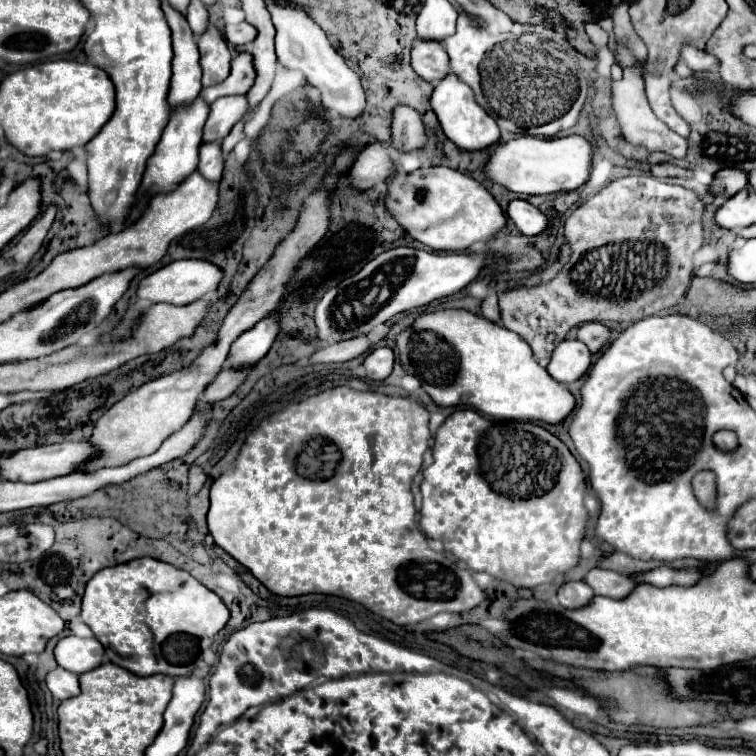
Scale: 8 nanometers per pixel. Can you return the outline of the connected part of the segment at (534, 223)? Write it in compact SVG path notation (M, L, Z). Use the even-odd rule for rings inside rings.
M512 200L508 204L508 218L516 224L520 234L536 236L548 226L548 218L526 200Z

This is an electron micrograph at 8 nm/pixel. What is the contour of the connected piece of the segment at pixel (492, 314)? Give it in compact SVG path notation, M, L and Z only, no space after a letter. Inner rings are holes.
M496 282L490 284L490 294L484 298L482 302L482 316L492 320L492 322L498 322L500 320L500 310L498 310L498 296L496 296Z

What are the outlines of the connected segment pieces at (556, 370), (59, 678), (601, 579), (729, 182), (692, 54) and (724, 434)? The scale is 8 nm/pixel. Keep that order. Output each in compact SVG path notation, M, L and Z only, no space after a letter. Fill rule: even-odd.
M568 338L554 348L546 370L554 380L562 384L570 384L586 374L590 362L592 362L592 354L586 348L586 344L582 344L580 340Z
M56 668L56 670L48 672L46 684L56 700L68 700L68 698L74 698L80 694L78 676L64 670L64 668Z
M592 568L584 582L594 590L594 594L614 600L626 598L626 594L630 594L638 584L634 582L632 576L618 574L614 570L604 570L604 568Z
M724 168L716 174L716 180L712 184L712 194L720 196L720 194L728 192L730 196L734 196L736 192L740 192L746 186L748 186L748 172L738 170L738 168Z
M684 46L680 50L680 60L694 72L708 72L714 66L718 66L718 60L714 56L710 56L704 50L698 50L694 46Z
M718 430L718 432L712 436L712 442L714 442L714 446L716 446L718 450L724 450L724 452L734 450L734 448L738 446L738 438L736 438L736 434L730 432L730 430Z

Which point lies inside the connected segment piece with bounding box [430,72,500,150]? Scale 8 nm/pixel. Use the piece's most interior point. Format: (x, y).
(467, 124)

